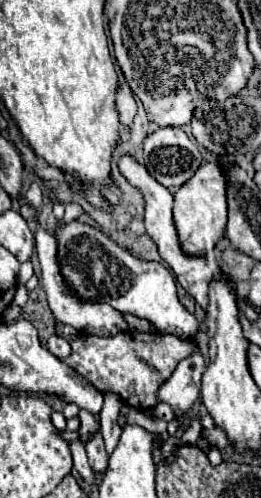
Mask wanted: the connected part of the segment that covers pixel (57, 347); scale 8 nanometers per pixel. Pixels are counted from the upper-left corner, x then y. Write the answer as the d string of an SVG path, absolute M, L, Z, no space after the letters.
M53 334L53 336L47 340L47 350L49 350L51 354L55 354L57 358L65 358L65 356L69 356L69 352L71 352L69 342L67 342L65 338L57 336L57 334Z

